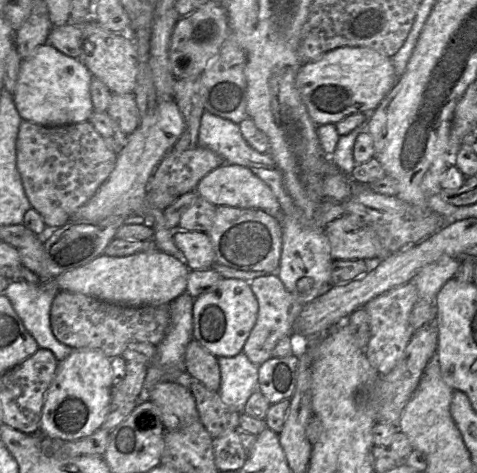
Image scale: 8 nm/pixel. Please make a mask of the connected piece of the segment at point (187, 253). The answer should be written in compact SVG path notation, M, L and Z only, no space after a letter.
M175 229L174 241L186 258L190 270L209 269L215 266L216 253L207 233Z

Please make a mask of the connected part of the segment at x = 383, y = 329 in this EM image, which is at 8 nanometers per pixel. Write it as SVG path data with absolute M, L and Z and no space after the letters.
M408 282L375 297L363 306L370 318L370 340L366 348L366 356L379 375L389 374L402 358L414 334L410 315L419 299L416 286Z

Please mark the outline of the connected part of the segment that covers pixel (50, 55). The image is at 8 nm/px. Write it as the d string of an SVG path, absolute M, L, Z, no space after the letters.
M47 42L39 46L31 56L22 60L13 94L16 109L23 120L47 127L87 122L94 113L91 98L93 78L90 70L81 59L69 57Z

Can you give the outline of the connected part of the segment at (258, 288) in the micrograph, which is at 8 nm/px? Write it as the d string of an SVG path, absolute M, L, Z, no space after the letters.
M274 273L255 278L250 282L250 287L258 300L259 311L256 324L243 347L243 352L252 363L260 366L273 357L273 350L281 339L293 334L294 323L303 309L304 302L290 293Z

